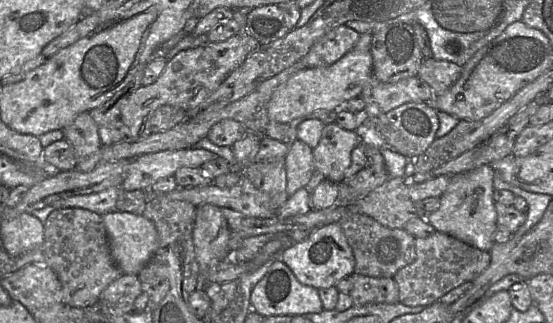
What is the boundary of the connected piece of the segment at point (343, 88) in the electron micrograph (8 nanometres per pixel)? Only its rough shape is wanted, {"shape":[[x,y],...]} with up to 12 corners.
{"shape":[[370,51],[301,69],[275,89],[268,118],[339,110],[371,76]]}

